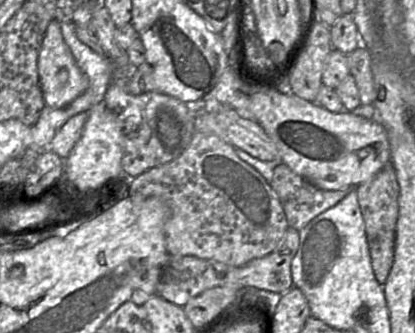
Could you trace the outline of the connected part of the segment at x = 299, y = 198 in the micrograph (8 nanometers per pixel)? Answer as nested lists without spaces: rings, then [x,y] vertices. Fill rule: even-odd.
[[[281,163],[275,166],[269,182],[285,212],[289,228],[300,231],[312,219],[343,200],[358,186],[322,190]]]

